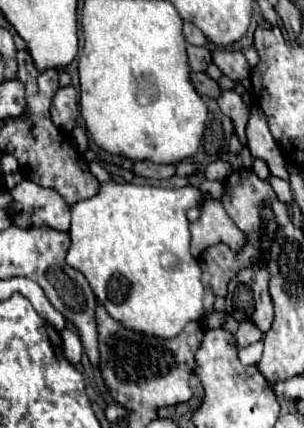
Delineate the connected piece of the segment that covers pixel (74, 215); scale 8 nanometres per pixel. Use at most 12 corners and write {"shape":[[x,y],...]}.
{"shape":[[109,182],[69,260],[109,316],[169,340],[205,314],[195,186]]}

